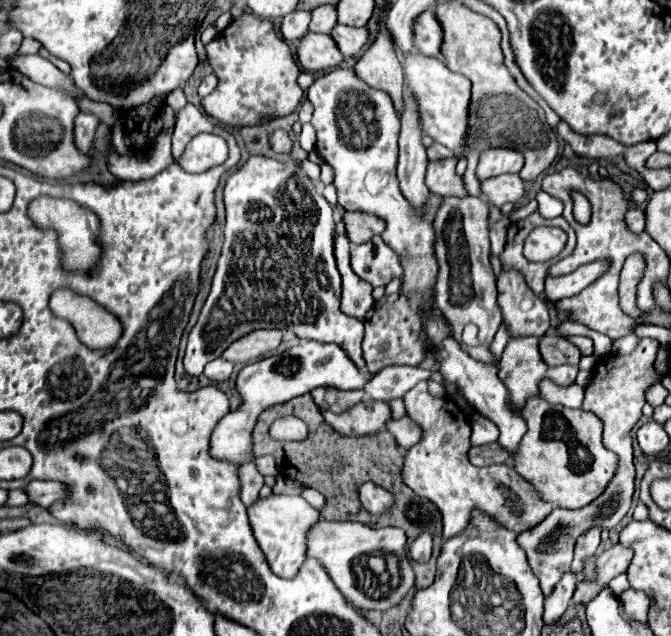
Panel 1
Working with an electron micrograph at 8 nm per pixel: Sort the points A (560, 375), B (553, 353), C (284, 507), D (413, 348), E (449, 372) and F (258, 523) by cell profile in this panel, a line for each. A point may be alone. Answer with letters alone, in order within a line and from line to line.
A
B
C F
D
E

